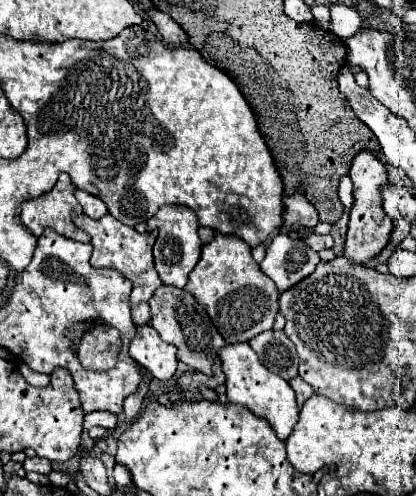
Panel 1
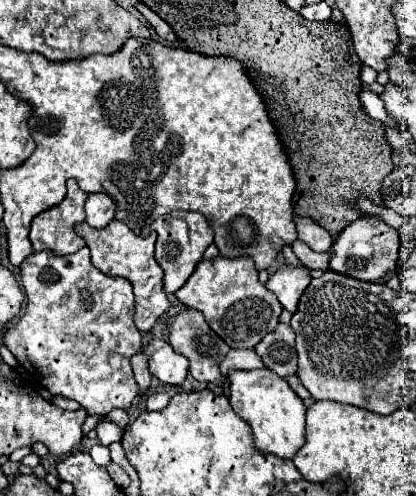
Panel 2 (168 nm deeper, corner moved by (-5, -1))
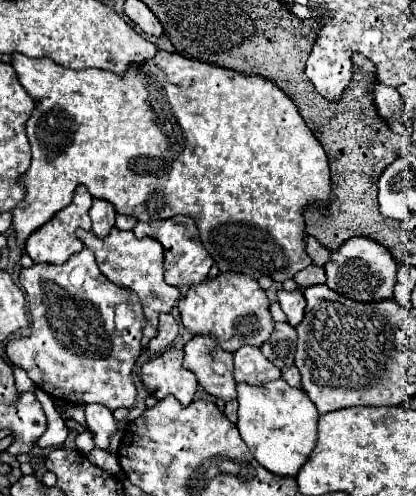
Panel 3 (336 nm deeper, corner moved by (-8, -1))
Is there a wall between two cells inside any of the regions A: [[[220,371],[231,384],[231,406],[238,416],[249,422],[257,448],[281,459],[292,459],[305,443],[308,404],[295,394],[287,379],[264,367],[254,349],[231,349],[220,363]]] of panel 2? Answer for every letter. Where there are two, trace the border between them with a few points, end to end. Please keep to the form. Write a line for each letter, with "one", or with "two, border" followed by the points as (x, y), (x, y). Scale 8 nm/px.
A: two, border (264, 367), (248, 370), (232, 369), (226, 375), (227, 377)

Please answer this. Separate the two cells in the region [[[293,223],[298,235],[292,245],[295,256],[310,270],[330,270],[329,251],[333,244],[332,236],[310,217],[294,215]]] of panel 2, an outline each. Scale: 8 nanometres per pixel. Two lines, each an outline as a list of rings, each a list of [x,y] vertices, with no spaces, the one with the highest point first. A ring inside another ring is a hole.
[[[301,215],[293,216],[293,223],[295,224],[298,240],[310,246],[316,252],[330,251],[332,236],[317,224],[316,220],[310,217],[303,217]]]
[[[296,240],[294,242],[293,246],[293,252],[295,253],[295,256],[299,260],[301,260],[301,263],[304,264],[307,268],[310,268],[310,270],[316,270],[320,269],[323,271],[330,270],[329,266],[329,251],[326,252],[316,252],[310,248],[310,246],[305,245],[302,243],[302,240]]]

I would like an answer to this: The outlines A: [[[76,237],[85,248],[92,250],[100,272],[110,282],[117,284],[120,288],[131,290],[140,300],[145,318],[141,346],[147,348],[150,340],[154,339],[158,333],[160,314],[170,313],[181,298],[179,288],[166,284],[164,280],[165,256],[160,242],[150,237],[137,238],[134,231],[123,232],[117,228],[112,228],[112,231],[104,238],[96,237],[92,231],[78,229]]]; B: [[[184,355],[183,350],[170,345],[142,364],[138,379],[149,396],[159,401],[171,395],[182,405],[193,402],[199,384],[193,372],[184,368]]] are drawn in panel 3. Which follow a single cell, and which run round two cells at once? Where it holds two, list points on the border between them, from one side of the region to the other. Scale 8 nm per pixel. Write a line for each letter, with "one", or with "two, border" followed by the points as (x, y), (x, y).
A: one
B: one

